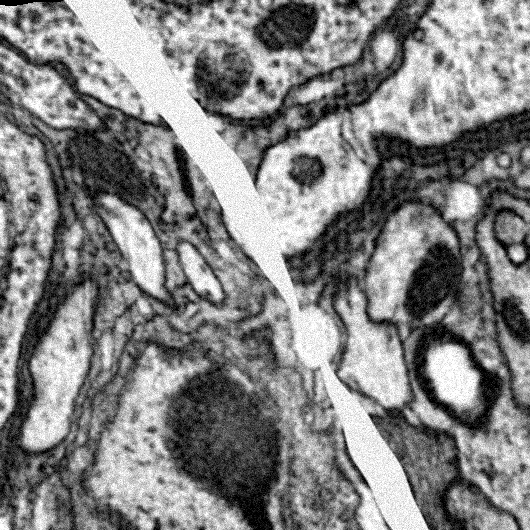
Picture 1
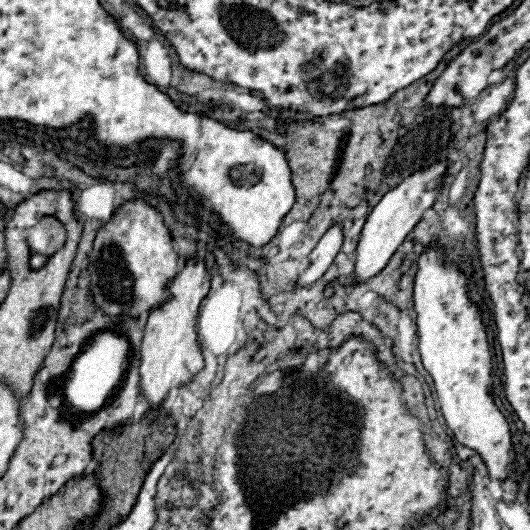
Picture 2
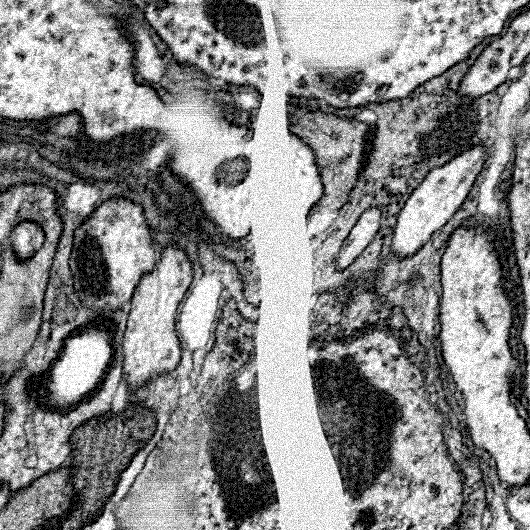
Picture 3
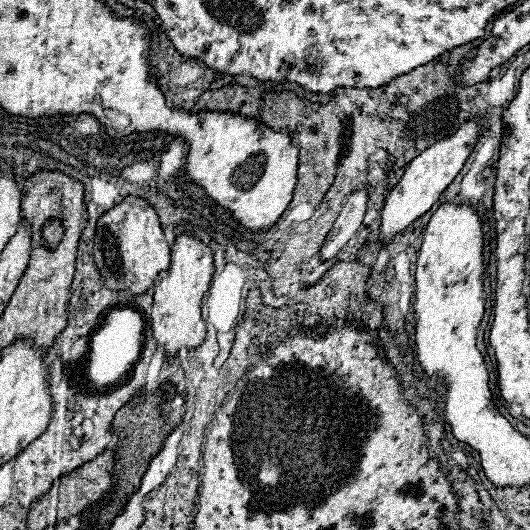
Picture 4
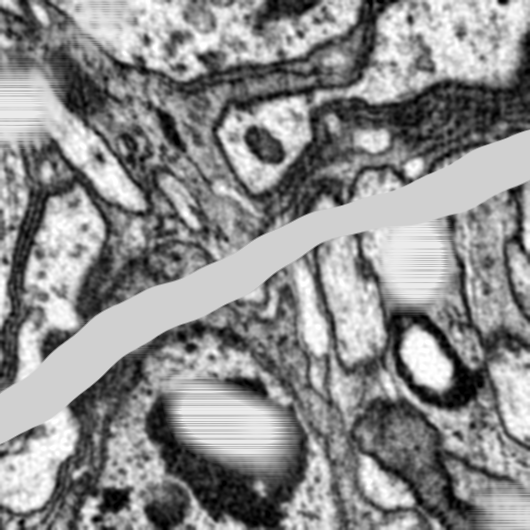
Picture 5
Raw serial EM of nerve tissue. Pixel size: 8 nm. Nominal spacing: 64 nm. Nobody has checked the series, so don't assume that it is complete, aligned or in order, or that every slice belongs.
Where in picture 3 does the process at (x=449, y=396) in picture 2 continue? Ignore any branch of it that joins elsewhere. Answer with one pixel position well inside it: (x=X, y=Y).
(x=476, y=318)

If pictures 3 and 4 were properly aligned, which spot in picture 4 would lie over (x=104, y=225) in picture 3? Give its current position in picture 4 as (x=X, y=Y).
(x=122, y=226)

